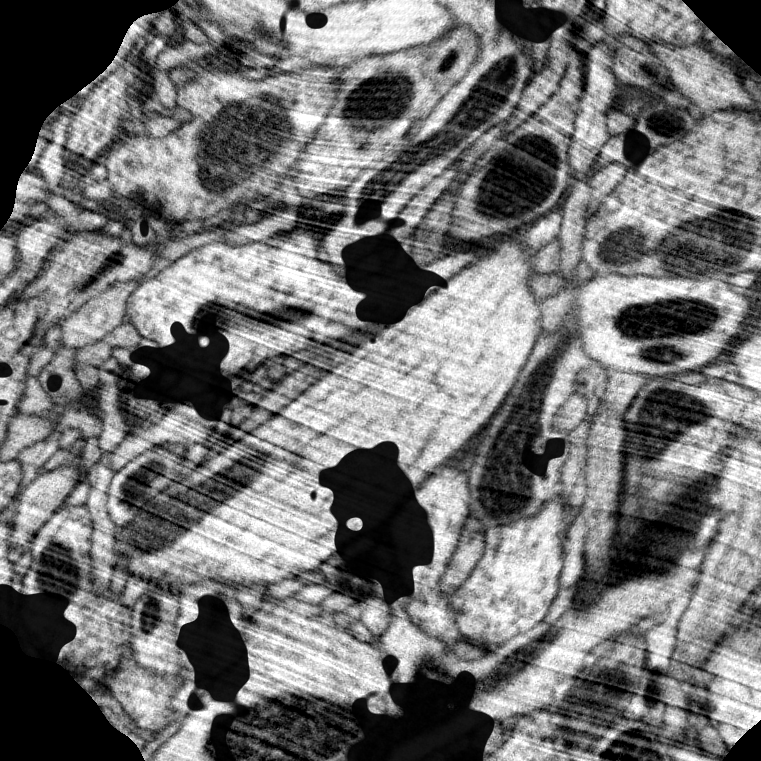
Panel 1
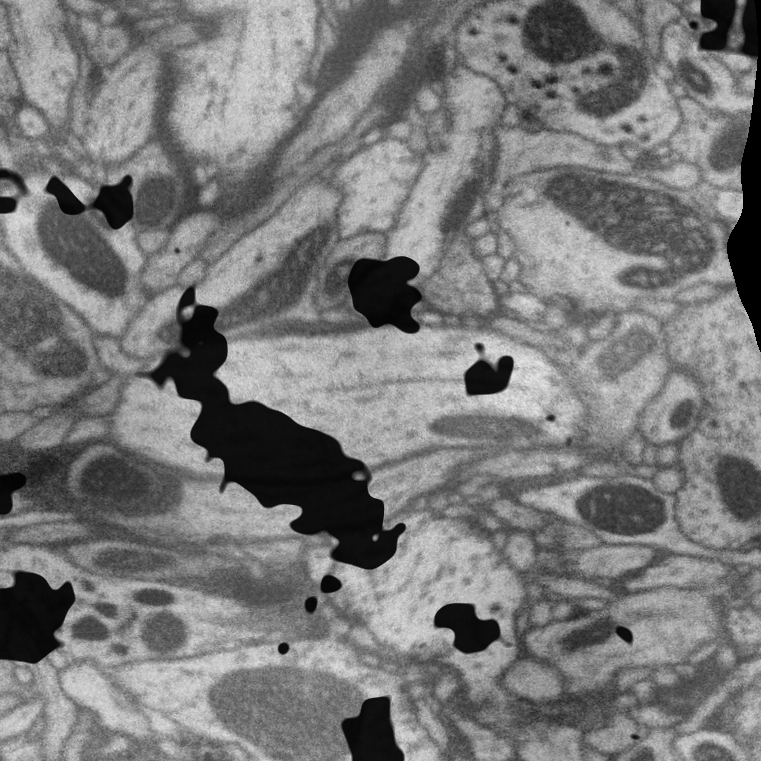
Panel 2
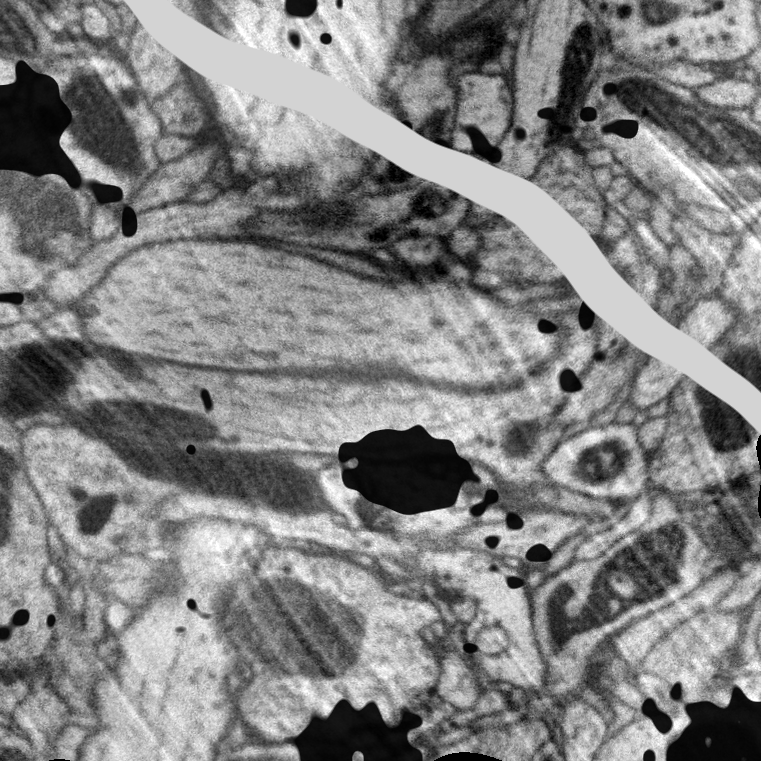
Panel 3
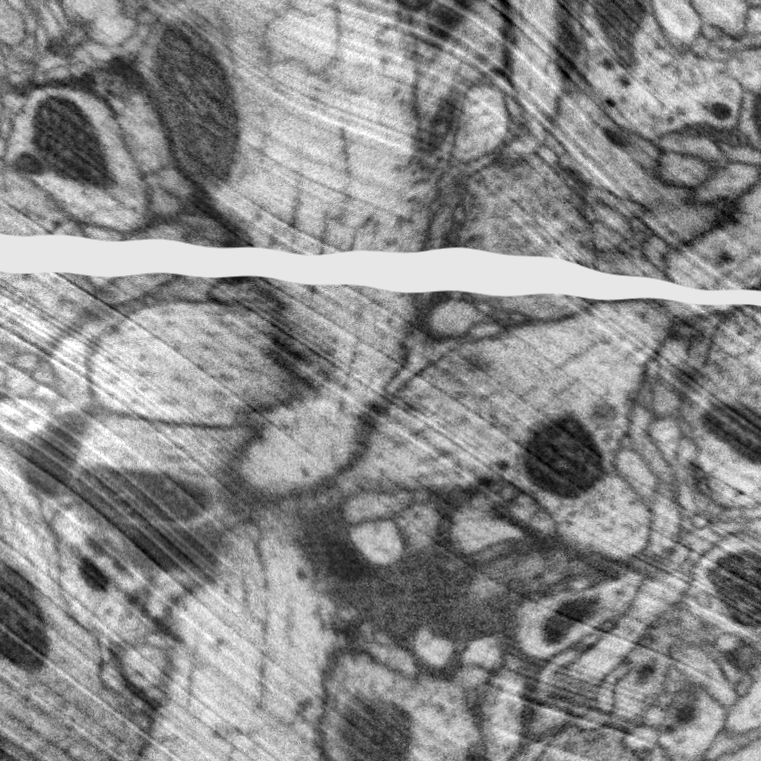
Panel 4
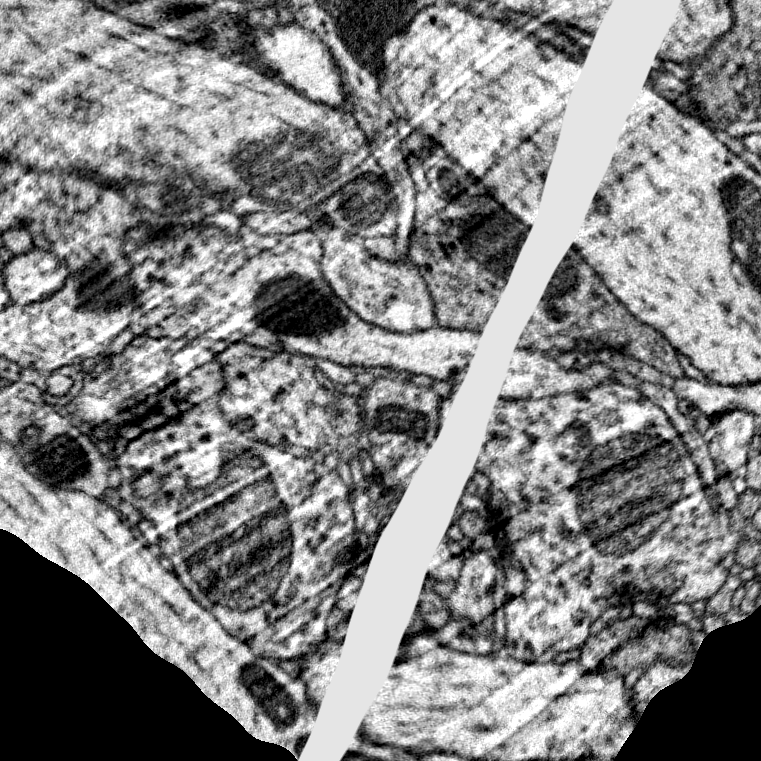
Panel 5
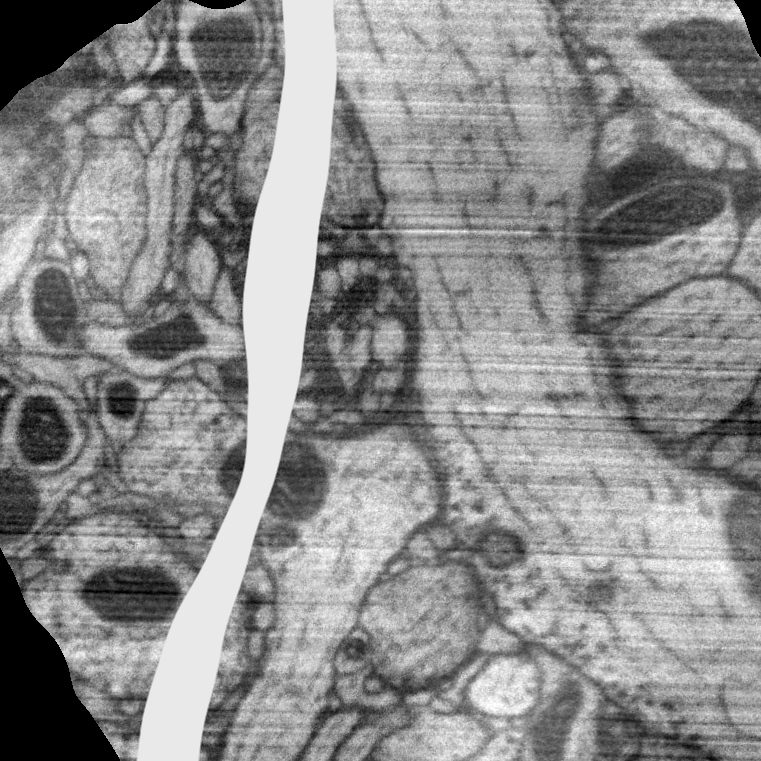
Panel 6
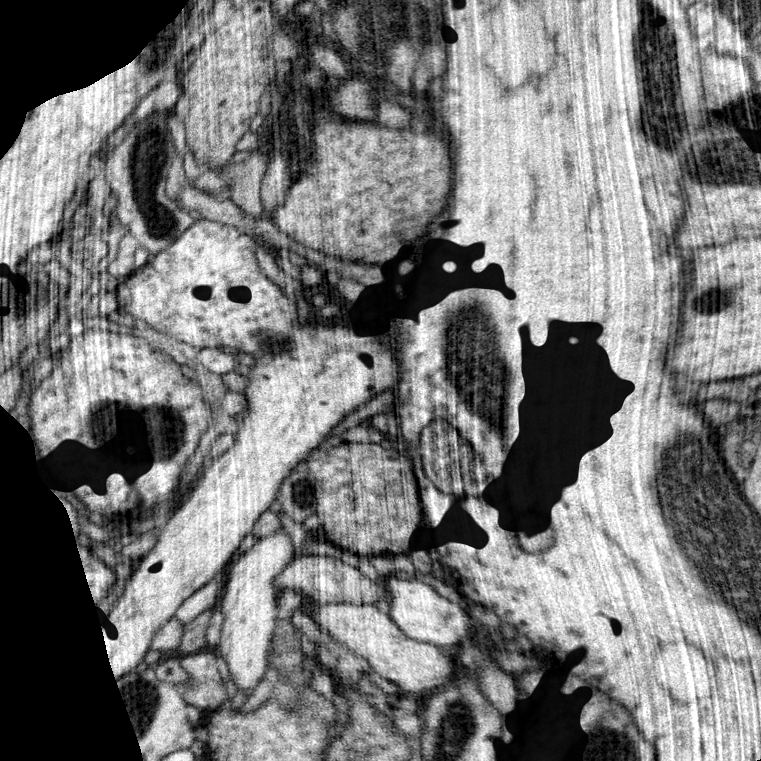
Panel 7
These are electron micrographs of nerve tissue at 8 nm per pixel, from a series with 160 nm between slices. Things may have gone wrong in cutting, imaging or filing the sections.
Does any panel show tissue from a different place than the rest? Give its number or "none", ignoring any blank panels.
5

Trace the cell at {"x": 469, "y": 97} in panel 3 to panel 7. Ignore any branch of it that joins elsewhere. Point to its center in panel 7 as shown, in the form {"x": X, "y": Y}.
{"x": 419, "y": 609}

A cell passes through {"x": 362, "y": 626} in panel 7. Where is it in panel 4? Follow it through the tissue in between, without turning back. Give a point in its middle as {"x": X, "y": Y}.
{"x": 603, "y": 154}

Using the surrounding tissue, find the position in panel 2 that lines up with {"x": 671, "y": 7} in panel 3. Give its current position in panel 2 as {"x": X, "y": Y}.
{"x": 594, "y": 92}

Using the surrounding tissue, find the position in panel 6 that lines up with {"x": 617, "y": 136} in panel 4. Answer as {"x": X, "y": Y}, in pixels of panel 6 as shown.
{"x": 388, "y": 751}

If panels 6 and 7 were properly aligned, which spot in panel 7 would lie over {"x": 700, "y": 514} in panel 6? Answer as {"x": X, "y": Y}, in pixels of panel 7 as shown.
{"x": 642, "y": 462}

